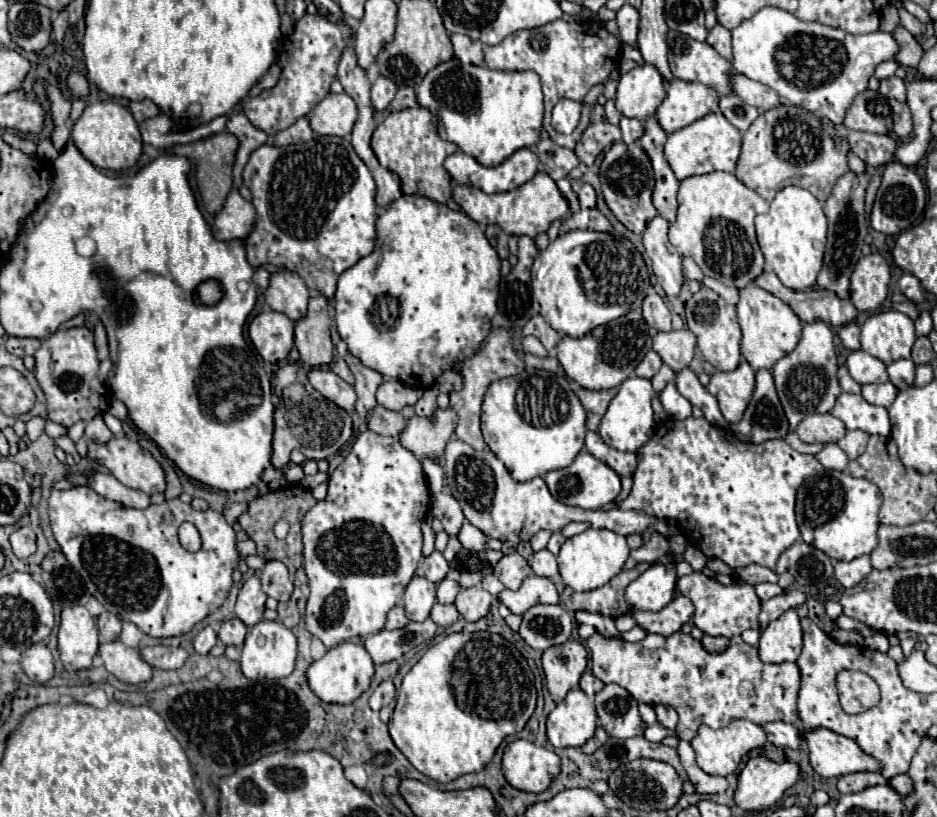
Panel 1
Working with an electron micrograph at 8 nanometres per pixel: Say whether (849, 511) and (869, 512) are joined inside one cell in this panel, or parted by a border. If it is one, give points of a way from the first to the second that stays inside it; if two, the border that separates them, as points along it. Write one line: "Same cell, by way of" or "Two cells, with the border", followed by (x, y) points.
Same cell, by way of (859, 511)

